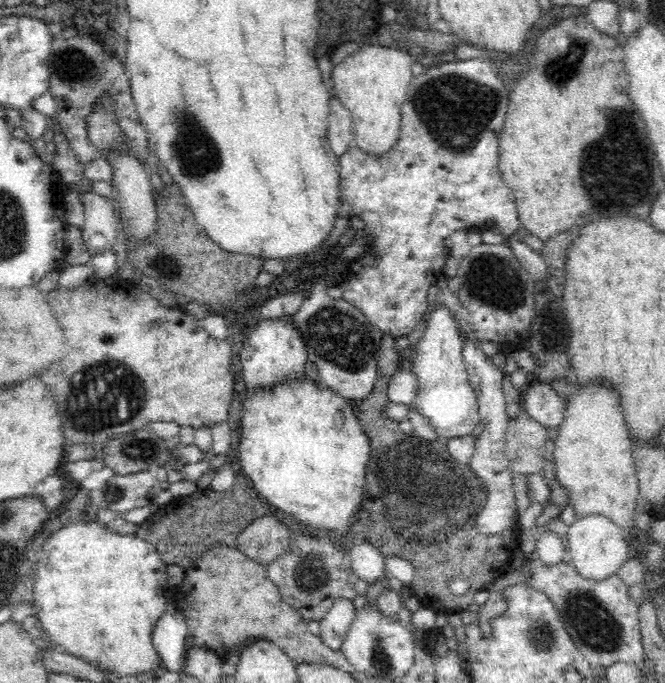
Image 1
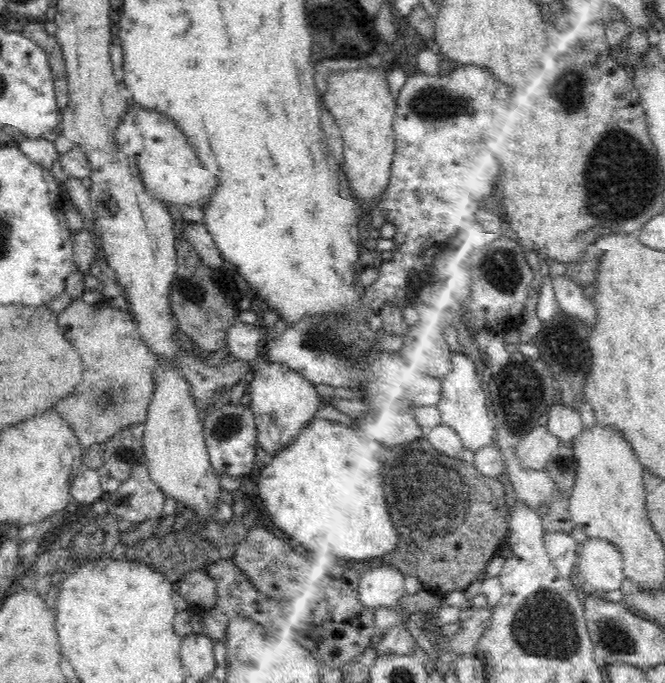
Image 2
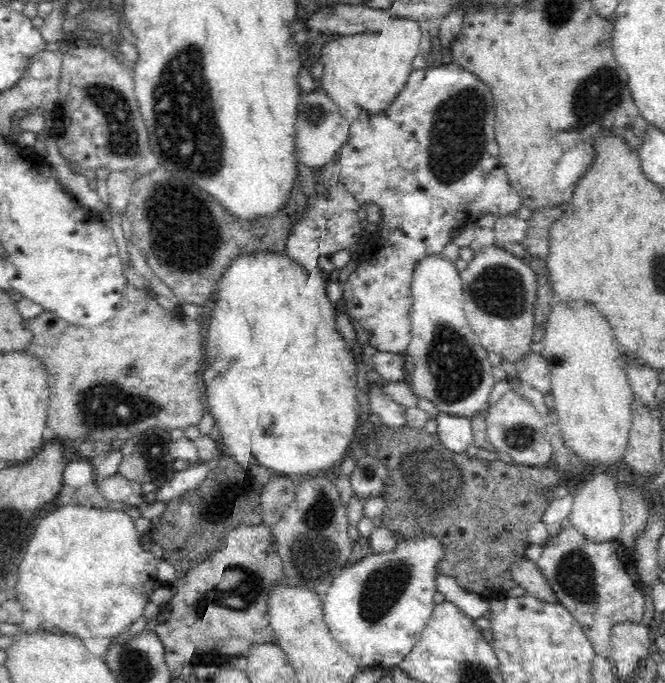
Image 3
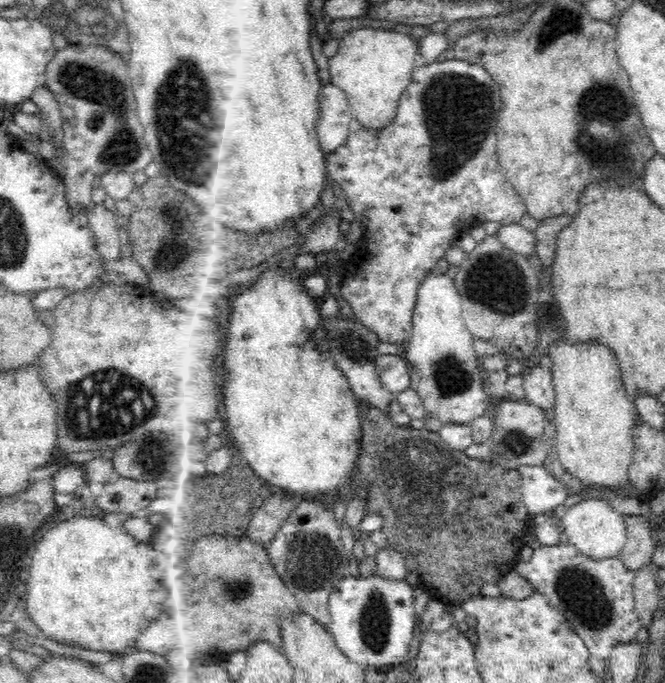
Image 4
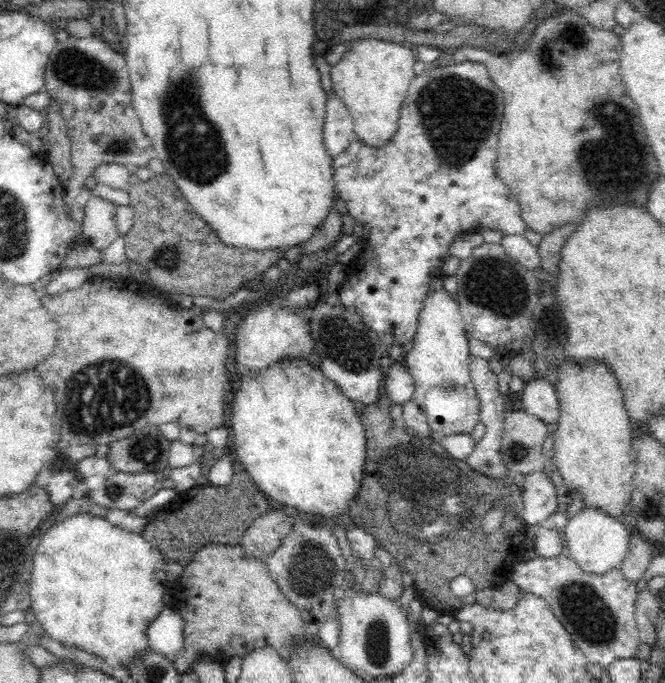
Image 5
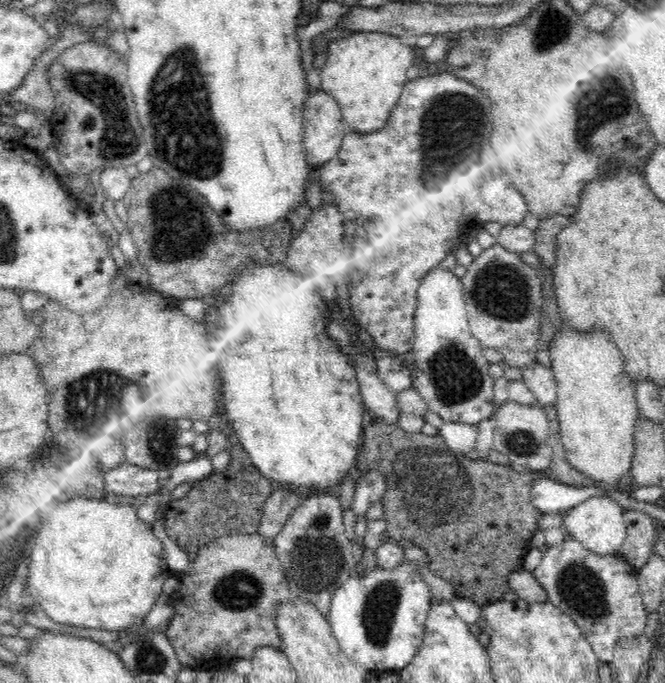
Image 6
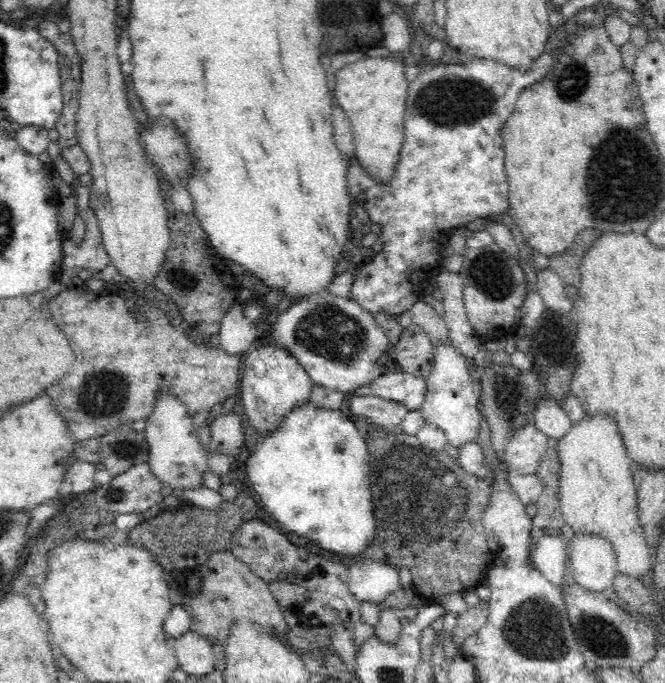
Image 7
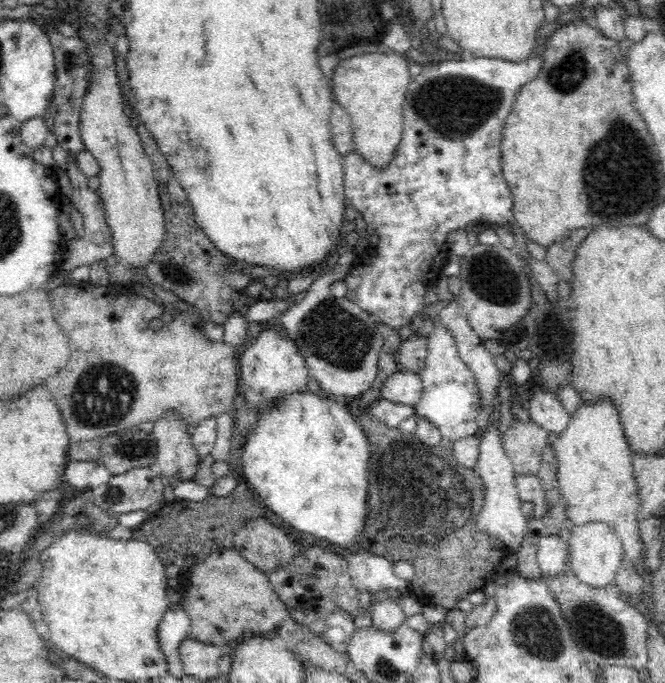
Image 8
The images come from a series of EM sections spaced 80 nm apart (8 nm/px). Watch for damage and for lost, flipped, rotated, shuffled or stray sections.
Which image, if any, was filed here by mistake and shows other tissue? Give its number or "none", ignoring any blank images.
none

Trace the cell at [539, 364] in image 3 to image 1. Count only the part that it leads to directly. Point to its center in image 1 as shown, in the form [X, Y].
[542, 404]

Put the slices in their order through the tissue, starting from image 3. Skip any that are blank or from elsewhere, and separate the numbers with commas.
3, 6, 4, 5, 1, 8, 7, 2

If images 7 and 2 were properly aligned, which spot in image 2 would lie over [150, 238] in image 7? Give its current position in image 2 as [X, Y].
[155, 244]

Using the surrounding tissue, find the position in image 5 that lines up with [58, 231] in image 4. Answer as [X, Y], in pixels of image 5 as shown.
[58, 224]

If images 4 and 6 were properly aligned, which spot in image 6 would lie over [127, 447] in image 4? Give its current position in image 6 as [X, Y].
[130, 433]

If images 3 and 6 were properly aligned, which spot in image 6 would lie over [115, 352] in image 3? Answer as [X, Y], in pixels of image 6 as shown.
[113, 347]

